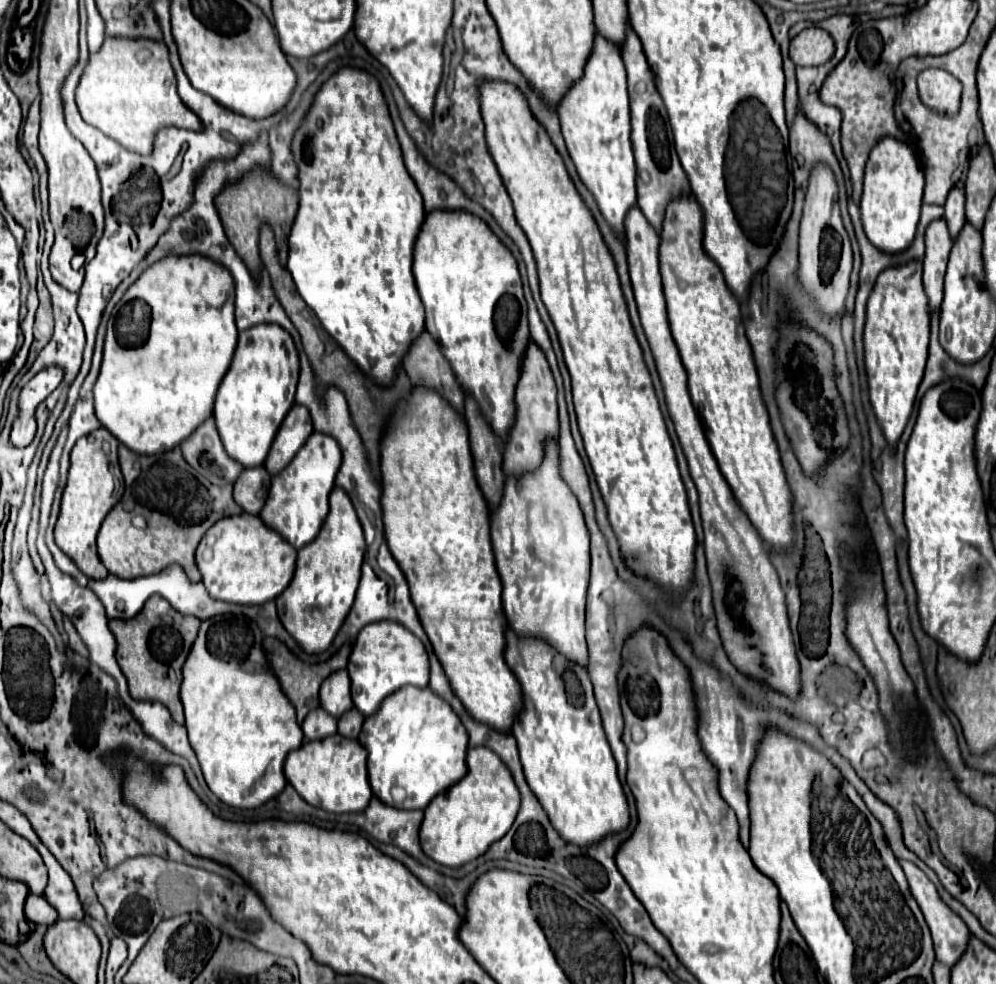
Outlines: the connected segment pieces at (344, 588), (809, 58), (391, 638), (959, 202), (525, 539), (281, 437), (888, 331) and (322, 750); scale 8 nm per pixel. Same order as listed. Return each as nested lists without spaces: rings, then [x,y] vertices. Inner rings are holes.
[[[336,486],[330,492],[330,512],[322,524],[322,532],[314,542],[310,542],[310,546],[302,546],[302,550],[298,550],[294,578],[276,598],[278,616],[284,628],[308,654],[324,652],[348,616],[358,588],[364,554],[364,532],[354,504],[350,502],[346,490]]]
[[[806,28],[790,40],[790,58],[796,66],[820,66],[834,56],[832,36],[818,28]]]
[[[372,622],[358,632],[348,660],[348,674],[352,680],[354,706],[364,714],[372,716],[382,700],[398,688],[412,684],[418,688],[428,686],[428,652],[410,630],[398,626],[398,622]]]
[[[962,188],[950,190],[944,208],[946,208],[944,218],[946,218],[946,222],[948,222],[950,236],[956,238],[958,232],[962,230],[964,222],[966,222],[966,216],[964,216],[964,190],[962,190]]]
[[[546,446],[546,458],[534,474],[526,478],[506,478],[500,504],[490,512],[492,526],[492,550],[496,556],[496,568],[502,580],[502,606],[510,628],[518,636],[534,636],[552,644],[568,660],[586,666],[588,646],[584,638],[584,604],[590,578],[590,536],[584,524],[582,510],[574,498],[570,486],[562,482],[558,474],[560,450],[558,446]]]
[[[294,404],[294,408],[290,410],[290,414],[286,414],[274,438],[274,446],[270,448],[270,454],[264,462],[266,470],[270,474],[278,474],[294,458],[294,454],[304,446],[312,430],[314,428],[310,422],[310,412],[304,406]]]
[[[910,260],[904,266],[884,270],[868,298],[864,328],[864,358],[870,386],[870,402],[888,444],[896,444],[910,418],[916,390],[920,386],[928,356],[930,310],[922,284],[922,262]]]
[[[340,734],[322,738],[322,742],[304,742],[298,750],[292,750],[284,762],[284,776],[308,804],[328,812],[362,812],[372,798],[366,774],[366,750],[358,740],[340,740]]]

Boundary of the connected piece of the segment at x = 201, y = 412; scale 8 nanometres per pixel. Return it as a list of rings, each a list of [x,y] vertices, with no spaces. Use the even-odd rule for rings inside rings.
[[[194,254],[154,262],[126,290],[108,322],[102,370],[94,386],[100,424],[134,452],[154,454],[172,450],[212,414],[216,390],[230,366],[236,342],[234,280],[224,266]]]

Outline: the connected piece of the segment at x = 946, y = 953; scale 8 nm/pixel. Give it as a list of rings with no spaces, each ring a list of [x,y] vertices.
[[[898,860],[902,862],[902,870],[908,878],[908,884],[910,884],[910,892],[914,894],[924,918],[926,918],[926,924],[930,926],[930,934],[932,934],[932,942],[934,942],[934,952],[936,952],[936,958],[940,962],[944,962],[946,966],[952,966],[966,950],[968,946],[968,938],[970,938],[970,930],[966,928],[966,924],[962,922],[962,918],[958,918],[958,914],[954,914],[954,910],[950,910],[938,896],[936,892],[936,886],[926,878],[926,874],[914,866],[912,862],[906,862],[906,860]]]

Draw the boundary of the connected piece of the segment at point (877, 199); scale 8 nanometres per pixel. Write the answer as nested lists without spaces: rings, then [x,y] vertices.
[[[880,138],[870,150],[864,170],[864,192],[860,202],[862,224],[868,240],[884,252],[906,250],[916,234],[924,190],[924,170],[908,142]]]

